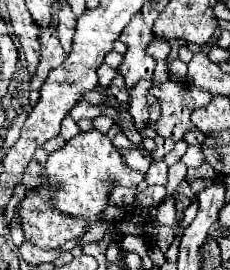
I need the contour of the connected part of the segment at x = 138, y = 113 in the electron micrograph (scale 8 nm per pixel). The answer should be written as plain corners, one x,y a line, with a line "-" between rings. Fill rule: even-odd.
142,80
142,82
138,82
130,88
130,108
128,108
128,112
132,114
138,130
144,128
146,122
148,122
148,98
146,98
146,94
150,92
152,86
154,86
152,80

